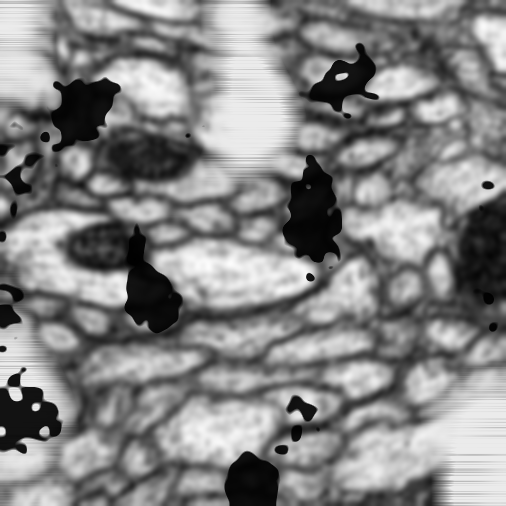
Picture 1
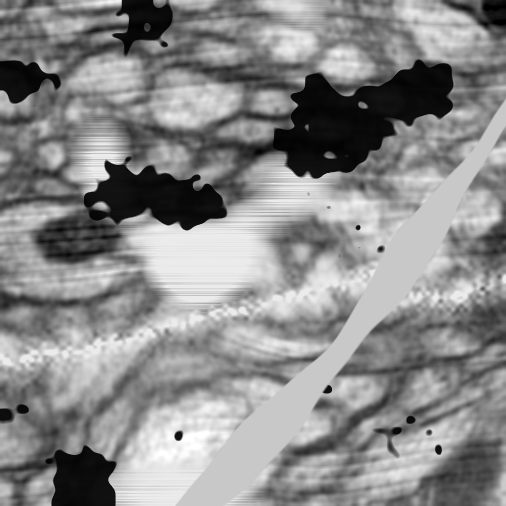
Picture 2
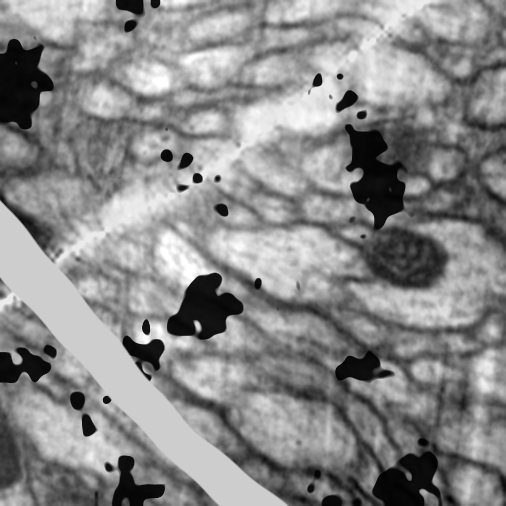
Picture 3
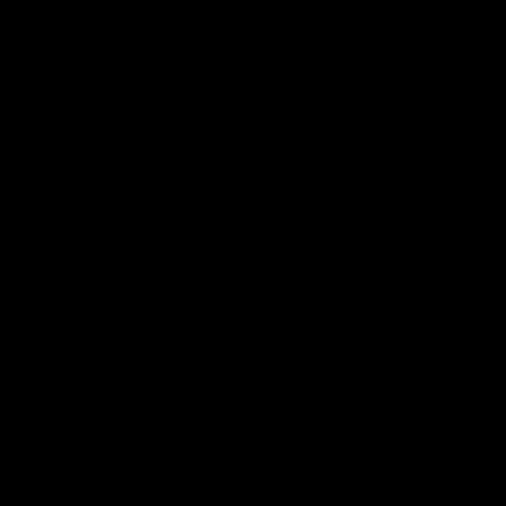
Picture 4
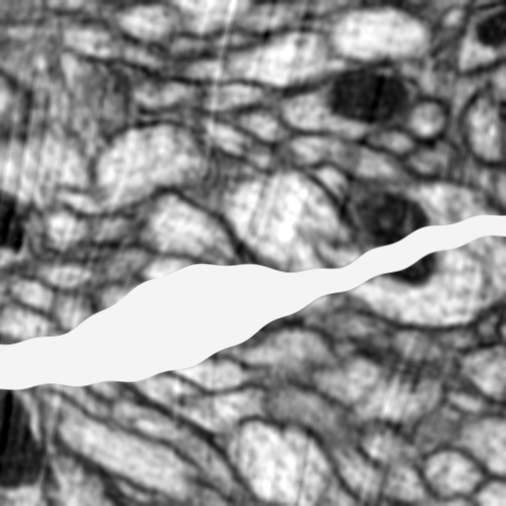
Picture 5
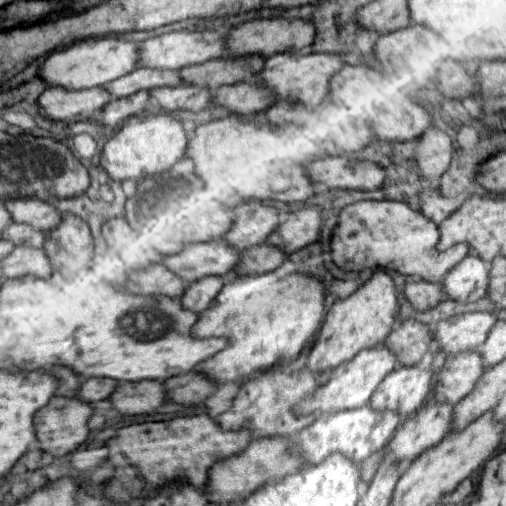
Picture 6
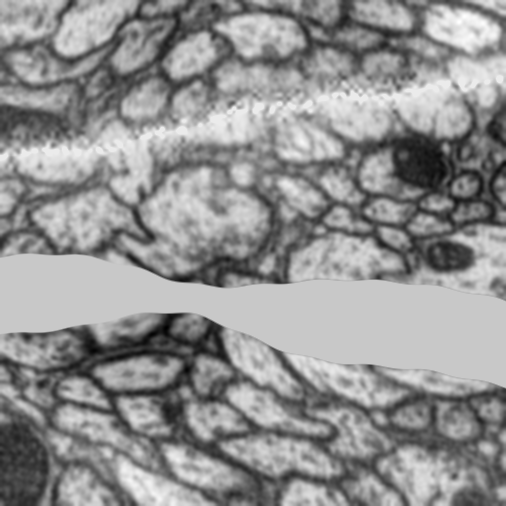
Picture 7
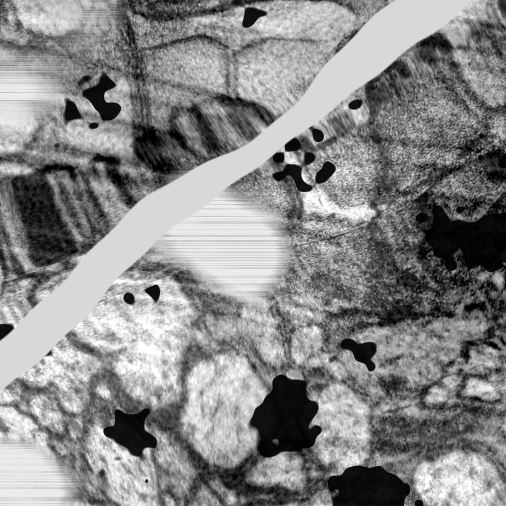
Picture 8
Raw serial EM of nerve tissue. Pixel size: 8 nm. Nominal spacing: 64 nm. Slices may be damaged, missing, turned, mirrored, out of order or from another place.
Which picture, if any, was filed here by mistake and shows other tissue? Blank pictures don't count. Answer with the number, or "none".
8

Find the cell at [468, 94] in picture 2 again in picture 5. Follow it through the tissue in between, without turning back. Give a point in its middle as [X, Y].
[28, 6]

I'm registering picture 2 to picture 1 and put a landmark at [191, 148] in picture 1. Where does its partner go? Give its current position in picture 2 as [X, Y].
[155, 129]

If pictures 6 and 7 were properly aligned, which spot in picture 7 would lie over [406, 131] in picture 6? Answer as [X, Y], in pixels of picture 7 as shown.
[131, 113]

